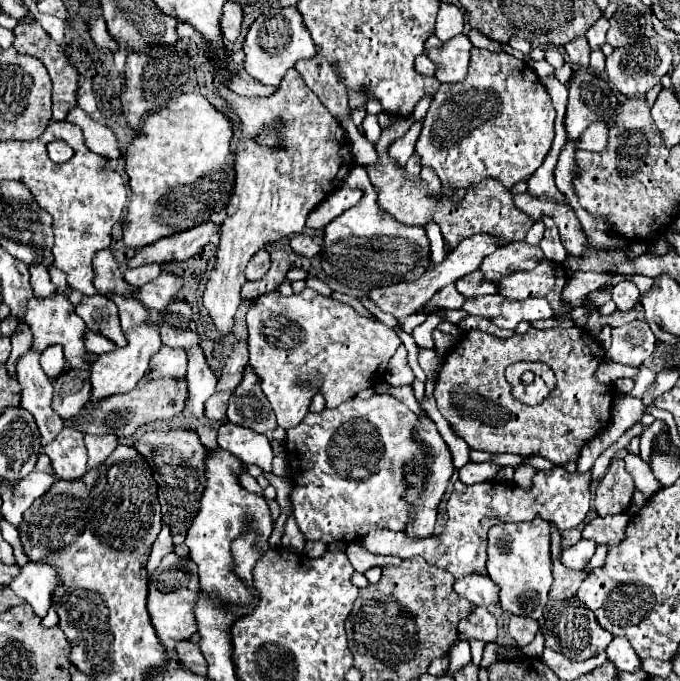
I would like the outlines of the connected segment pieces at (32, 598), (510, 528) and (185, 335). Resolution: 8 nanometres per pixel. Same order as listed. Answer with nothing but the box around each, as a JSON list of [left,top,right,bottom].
[[10,561,58,617],[488,517,552,619],[158,301,200,349]]

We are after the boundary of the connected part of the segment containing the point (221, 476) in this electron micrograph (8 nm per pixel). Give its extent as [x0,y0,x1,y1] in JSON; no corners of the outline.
[186,449,272,607]

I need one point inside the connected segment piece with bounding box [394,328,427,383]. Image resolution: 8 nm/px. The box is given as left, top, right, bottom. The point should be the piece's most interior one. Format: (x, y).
(408, 341)

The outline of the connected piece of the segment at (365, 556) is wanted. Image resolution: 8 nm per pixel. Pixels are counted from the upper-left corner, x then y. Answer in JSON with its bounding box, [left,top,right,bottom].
[346,541,402,573]

